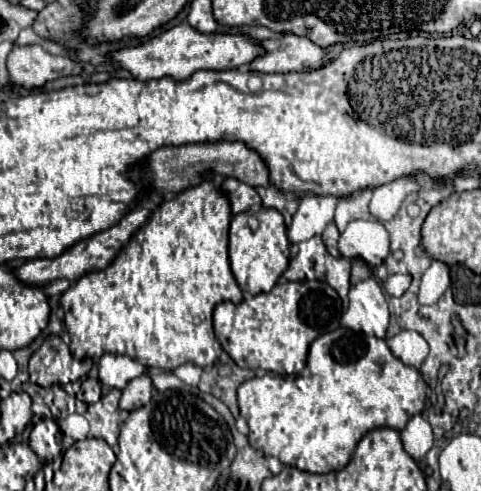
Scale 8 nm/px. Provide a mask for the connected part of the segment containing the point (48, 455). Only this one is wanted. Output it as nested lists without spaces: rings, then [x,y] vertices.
[[[47,418],[41,420],[33,426],[31,436],[29,436],[29,446],[31,450],[39,456],[43,462],[51,462],[61,454],[61,430],[55,420]]]

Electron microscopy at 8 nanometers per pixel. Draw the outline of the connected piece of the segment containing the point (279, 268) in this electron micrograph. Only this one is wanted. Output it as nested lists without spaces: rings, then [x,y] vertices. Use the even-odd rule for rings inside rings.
[[[259,208],[249,210],[243,214],[237,214],[231,218],[229,226],[229,262],[233,276],[241,290],[249,294],[261,294],[269,292],[279,276],[285,272],[289,264],[289,240],[287,240],[287,228],[283,222],[283,216],[273,208]],[[251,220],[257,220],[257,226],[251,226]]]

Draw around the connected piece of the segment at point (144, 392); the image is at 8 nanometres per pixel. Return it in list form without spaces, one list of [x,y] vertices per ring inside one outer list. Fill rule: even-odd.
[[[141,376],[141,378],[131,380],[131,384],[127,384],[127,388],[123,388],[119,408],[127,410],[127,412],[141,408],[143,404],[147,404],[147,400],[151,400],[151,390],[153,390],[153,384],[151,384],[149,376]]]

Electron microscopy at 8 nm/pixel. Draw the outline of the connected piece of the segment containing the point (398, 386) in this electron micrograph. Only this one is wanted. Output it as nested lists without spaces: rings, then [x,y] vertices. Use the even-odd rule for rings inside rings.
[[[337,328],[335,332],[319,336],[311,344],[309,358],[301,374],[265,374],[261,378],[251,378],[239,386],[237,394],[241,416],[247,420],[247,424],[251,424],[249,444],[253,448],[263,450],[265,456],[279,458],[287,466],[314,474],[327,474],[347,466],[357,442],[367,432],[383,426],[403,430],[411,416],[421,414],[427,400],[427,384],[417,368],[405,366],[393,356],[385,340],[357,334],[347,328]]]

